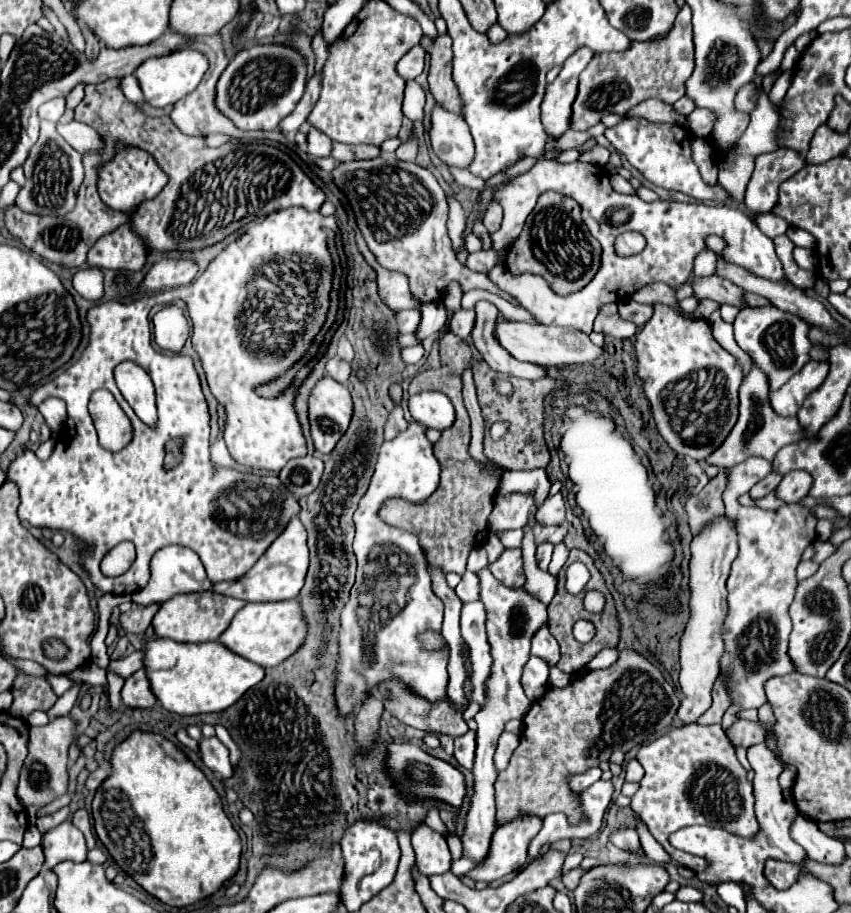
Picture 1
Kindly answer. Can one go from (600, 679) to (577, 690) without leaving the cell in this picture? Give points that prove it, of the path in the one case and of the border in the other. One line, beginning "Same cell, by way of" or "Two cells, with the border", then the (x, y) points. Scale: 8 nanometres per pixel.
Same cell, by way of (603, 684)

